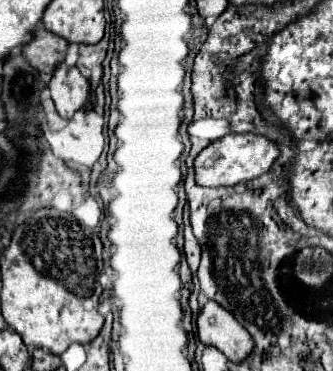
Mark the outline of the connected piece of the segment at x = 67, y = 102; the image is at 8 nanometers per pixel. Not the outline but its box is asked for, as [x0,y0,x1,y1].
[49,62,91,120]

